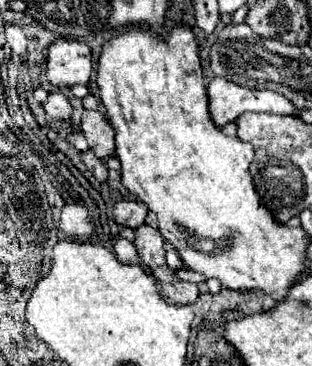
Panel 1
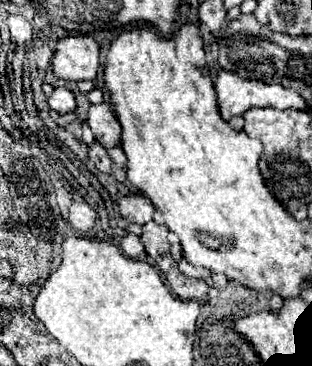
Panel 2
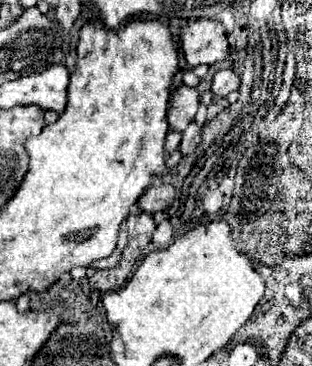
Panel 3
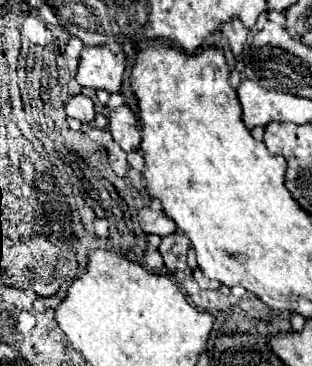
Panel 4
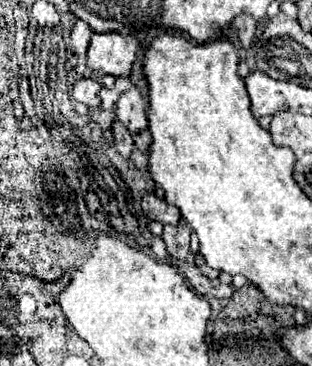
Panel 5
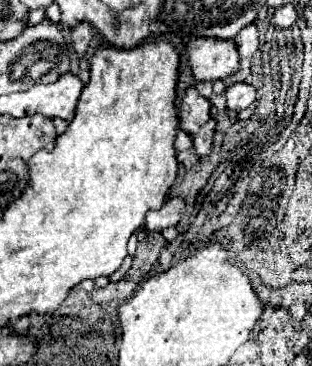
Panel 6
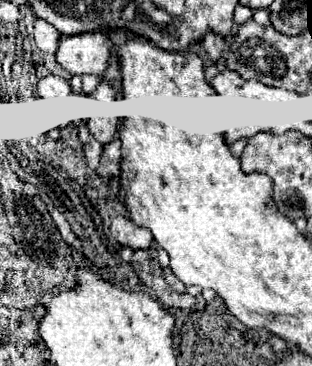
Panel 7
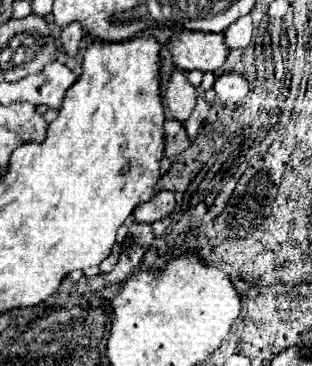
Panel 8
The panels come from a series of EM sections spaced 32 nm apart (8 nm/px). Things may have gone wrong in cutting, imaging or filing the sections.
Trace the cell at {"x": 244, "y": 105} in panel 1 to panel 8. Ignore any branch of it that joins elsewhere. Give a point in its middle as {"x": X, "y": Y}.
{"x": 47, "y": 88}

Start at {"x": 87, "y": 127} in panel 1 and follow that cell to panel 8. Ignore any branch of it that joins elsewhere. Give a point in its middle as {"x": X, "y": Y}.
{"x": 181, "y": 96}

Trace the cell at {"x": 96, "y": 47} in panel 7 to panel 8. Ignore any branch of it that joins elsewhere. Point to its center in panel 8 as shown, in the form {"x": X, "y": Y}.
{"x": 206, "y": 51}

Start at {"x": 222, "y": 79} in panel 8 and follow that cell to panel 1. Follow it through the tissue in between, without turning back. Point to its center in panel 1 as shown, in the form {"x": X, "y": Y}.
{"x": 56, "y": 105}

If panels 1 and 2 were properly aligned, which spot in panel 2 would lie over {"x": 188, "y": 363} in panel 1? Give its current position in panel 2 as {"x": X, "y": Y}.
{"x": 196, "y": 358}

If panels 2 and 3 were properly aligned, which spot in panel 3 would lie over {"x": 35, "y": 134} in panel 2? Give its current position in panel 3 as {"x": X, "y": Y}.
{"x": 253, "y": 115}

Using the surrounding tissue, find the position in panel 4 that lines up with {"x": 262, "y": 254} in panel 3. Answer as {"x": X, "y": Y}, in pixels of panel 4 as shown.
{"x": 53, "y": 283}

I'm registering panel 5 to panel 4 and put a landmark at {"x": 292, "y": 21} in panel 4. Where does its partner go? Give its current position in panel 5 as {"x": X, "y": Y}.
{"x": 302, "y": 12}

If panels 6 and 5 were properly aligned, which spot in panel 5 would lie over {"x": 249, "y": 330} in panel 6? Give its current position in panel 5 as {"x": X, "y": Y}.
{"x": 76, "y": 325}

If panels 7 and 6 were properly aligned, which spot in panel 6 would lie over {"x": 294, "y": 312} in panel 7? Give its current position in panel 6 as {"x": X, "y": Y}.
{"x": 3, "y": 295}

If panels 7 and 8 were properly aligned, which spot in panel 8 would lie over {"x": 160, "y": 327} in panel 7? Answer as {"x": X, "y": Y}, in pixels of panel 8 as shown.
{"x": 122, "y": 307}

